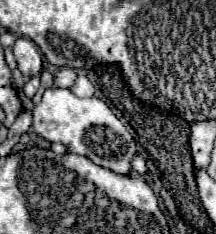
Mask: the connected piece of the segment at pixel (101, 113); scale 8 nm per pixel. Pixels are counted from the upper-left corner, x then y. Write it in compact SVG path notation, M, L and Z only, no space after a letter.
M52 86L44 92L42 100L32 108L34 132L48 142L62 142L68 152L80 154L118 174L130 172L130 160L136 154L136 142L126 126L100 98L78 98L68 88Z

